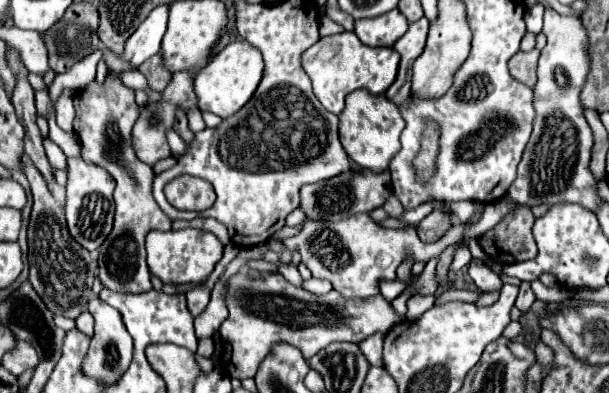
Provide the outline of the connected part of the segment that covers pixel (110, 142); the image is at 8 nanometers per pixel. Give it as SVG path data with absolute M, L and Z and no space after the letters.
M106 78L104 86L92 82L84 88L76 98L76 118L74 118L74 132L78 132L78 140L82 146L82 158L88 164L96 164L106 168L108 174L116 180L114 202L116 202L116 220L112 234L100 246L100 260L98 260L98 278L102 286L112 292L130 292L140 294L152 290L150 272L146 266L146 250L144 238L152 230L170 230L172 222L156 200L152 198L152 182L154 172L148 164L140 162L130 146L130 132L138 118L138 104L134 100L134 90L120 84L120 80Z

